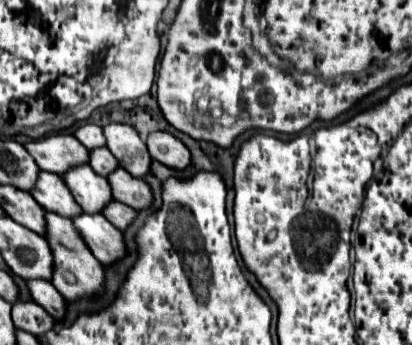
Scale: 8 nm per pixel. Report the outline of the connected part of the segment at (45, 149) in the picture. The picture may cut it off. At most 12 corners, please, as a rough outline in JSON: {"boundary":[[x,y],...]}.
{"boundary":[[74,135],[28,141],[42,171],[64,175],[86,165],[90,151]]}

